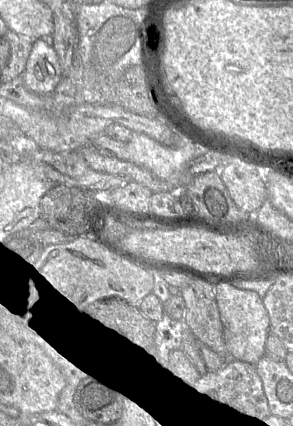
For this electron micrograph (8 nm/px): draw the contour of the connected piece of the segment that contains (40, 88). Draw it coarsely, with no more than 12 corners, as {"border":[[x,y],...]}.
{"border":[[48,38],[33,41],[23,72],[26,88],[52,93],[62,79]]}

